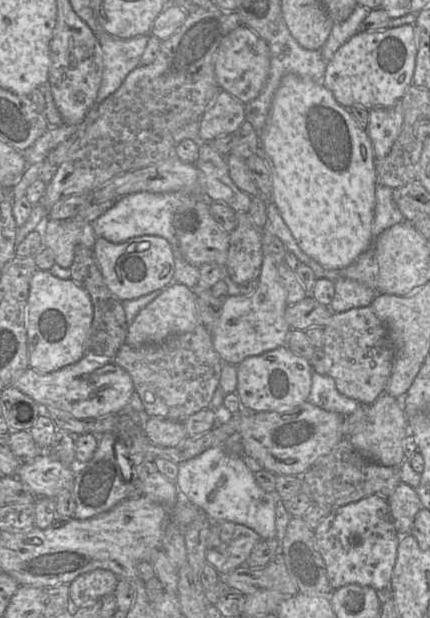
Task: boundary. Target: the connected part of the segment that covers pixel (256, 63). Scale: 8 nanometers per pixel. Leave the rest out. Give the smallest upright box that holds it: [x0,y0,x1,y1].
[214,24,270,104]

